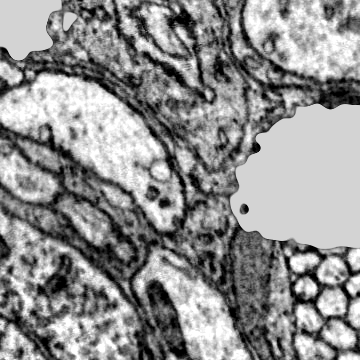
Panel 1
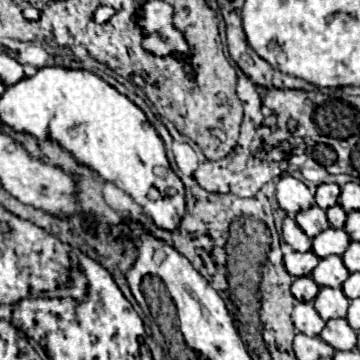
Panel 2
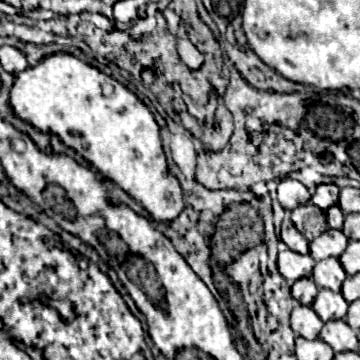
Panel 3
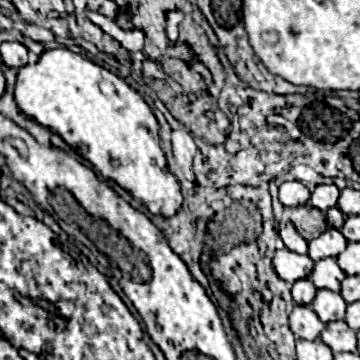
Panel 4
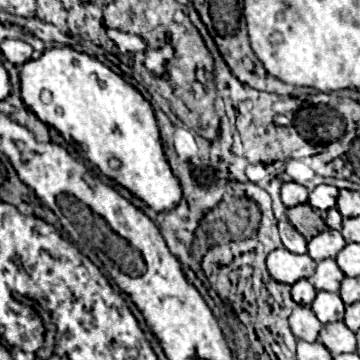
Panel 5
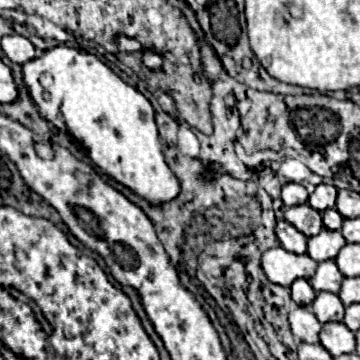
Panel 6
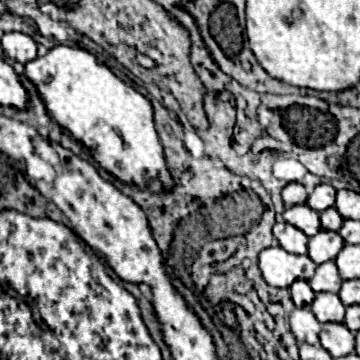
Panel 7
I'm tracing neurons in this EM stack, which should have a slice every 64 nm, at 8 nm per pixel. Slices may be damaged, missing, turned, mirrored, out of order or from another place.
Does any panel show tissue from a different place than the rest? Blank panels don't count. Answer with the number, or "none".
none

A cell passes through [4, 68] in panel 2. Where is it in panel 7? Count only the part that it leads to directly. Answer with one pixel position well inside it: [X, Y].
[21, 48]

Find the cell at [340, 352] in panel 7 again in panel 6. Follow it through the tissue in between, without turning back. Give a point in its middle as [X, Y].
[335, 337]

